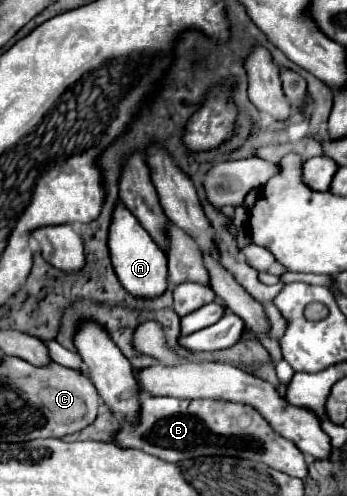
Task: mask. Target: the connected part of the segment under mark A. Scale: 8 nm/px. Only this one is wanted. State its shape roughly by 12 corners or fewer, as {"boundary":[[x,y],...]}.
{"boundary":[[123,204],[109,252],[131,296],[167,290],[167,256]]}

